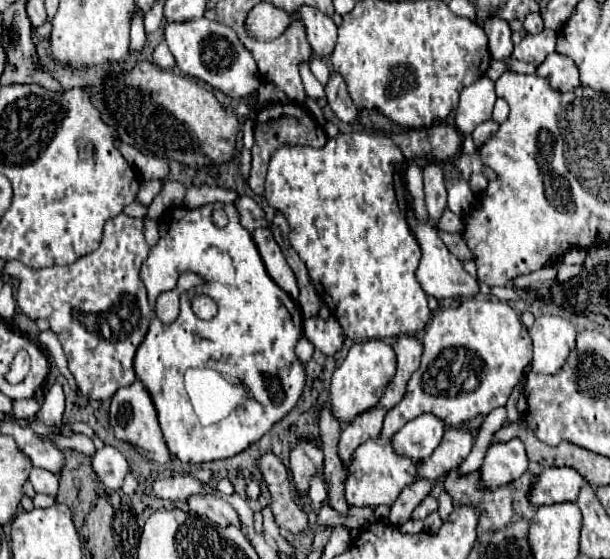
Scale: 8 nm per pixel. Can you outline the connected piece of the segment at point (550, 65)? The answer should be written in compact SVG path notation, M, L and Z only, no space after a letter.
M551 53L539 67L537 75L547 77L551 81L551 87L557 91L571 91L579 87L579 69L575 67L573 59L561 53Z

